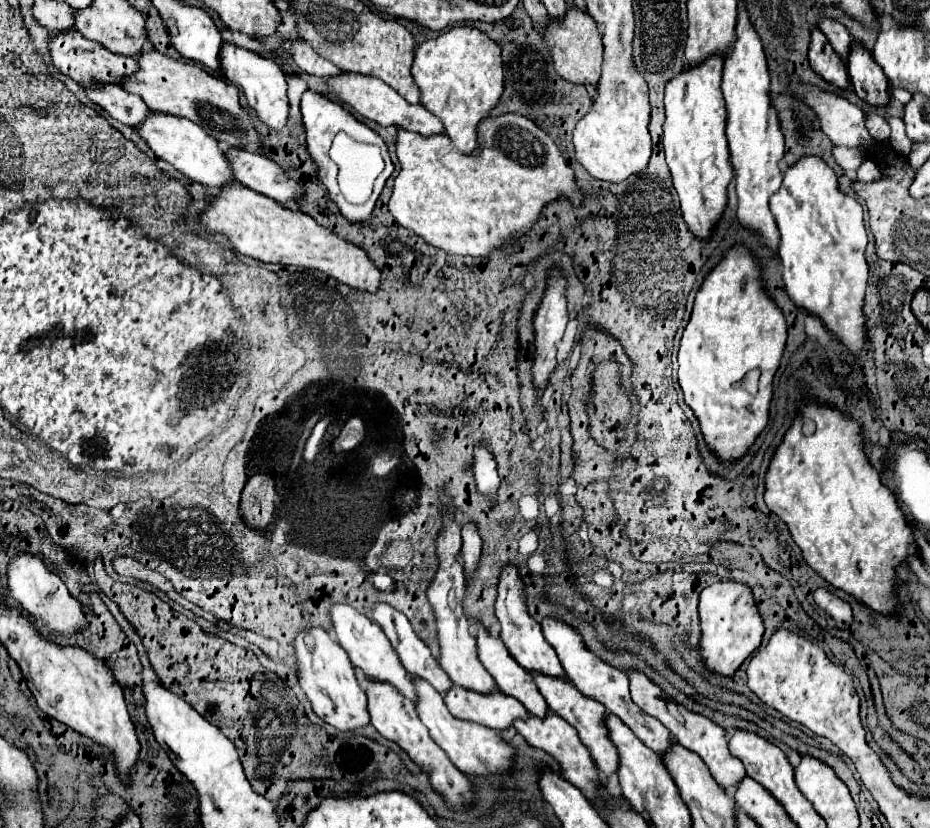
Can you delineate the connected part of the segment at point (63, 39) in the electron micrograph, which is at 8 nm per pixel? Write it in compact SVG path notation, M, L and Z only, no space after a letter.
M67 31L67 33L55 33L49 41L49 49L51 49L51 57L53 57L53 65L67 77L71 77L73 81L77 81L79 85L95 85L95 83L113 83L113 85L121 85L127 77L131 77L135 73L137 59L133 57L125 57L125 55L117 55L107 51L103 45L99 45L97 41L89 41L85 37L81 37L77 31Z

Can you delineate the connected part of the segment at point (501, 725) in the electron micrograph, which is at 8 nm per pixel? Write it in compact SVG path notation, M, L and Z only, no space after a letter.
M453 685L451 691L445 693L445 705L453 717L473 721L495 731L509 729L515 719L529 717L527 709L517 699L501 691L479 695Z

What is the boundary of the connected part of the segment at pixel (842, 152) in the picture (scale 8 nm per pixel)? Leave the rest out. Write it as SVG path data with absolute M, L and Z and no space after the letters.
M834 146L833 157L835 157L835 163L839 167L843 167L845 173L849 173L849 175L853 175L857 171L857 167L864 161L864 157L858 149L845 146Z

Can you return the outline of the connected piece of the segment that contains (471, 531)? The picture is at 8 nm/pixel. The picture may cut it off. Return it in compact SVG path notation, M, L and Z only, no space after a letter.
M475 525L463 527L463 559L465 559L465 573L473 573L477 569L477 561L481 555L481 537Z

